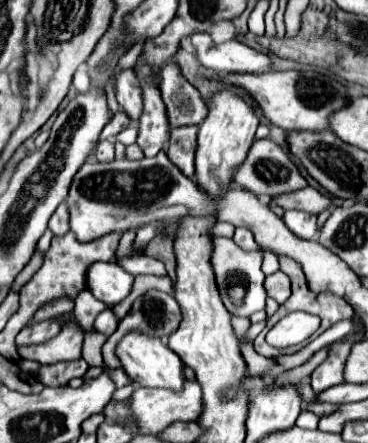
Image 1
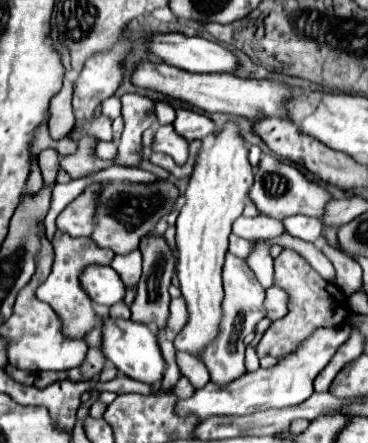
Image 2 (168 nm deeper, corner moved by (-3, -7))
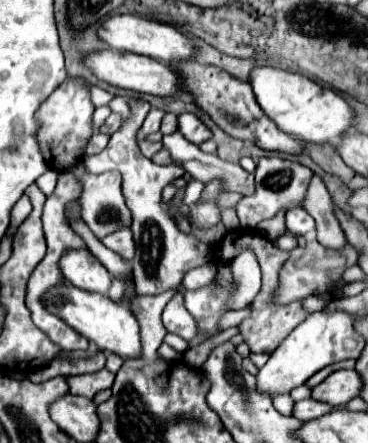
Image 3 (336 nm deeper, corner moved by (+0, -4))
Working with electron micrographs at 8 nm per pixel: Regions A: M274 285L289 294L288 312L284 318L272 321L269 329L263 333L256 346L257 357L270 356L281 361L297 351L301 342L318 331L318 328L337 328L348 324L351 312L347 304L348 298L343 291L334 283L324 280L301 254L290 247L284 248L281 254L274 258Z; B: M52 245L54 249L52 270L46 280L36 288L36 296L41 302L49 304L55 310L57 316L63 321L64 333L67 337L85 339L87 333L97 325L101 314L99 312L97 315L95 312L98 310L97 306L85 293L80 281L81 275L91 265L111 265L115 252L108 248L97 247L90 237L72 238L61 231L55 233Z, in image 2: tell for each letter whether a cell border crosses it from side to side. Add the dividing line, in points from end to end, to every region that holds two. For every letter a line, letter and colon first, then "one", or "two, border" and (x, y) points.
A: one
B: one

